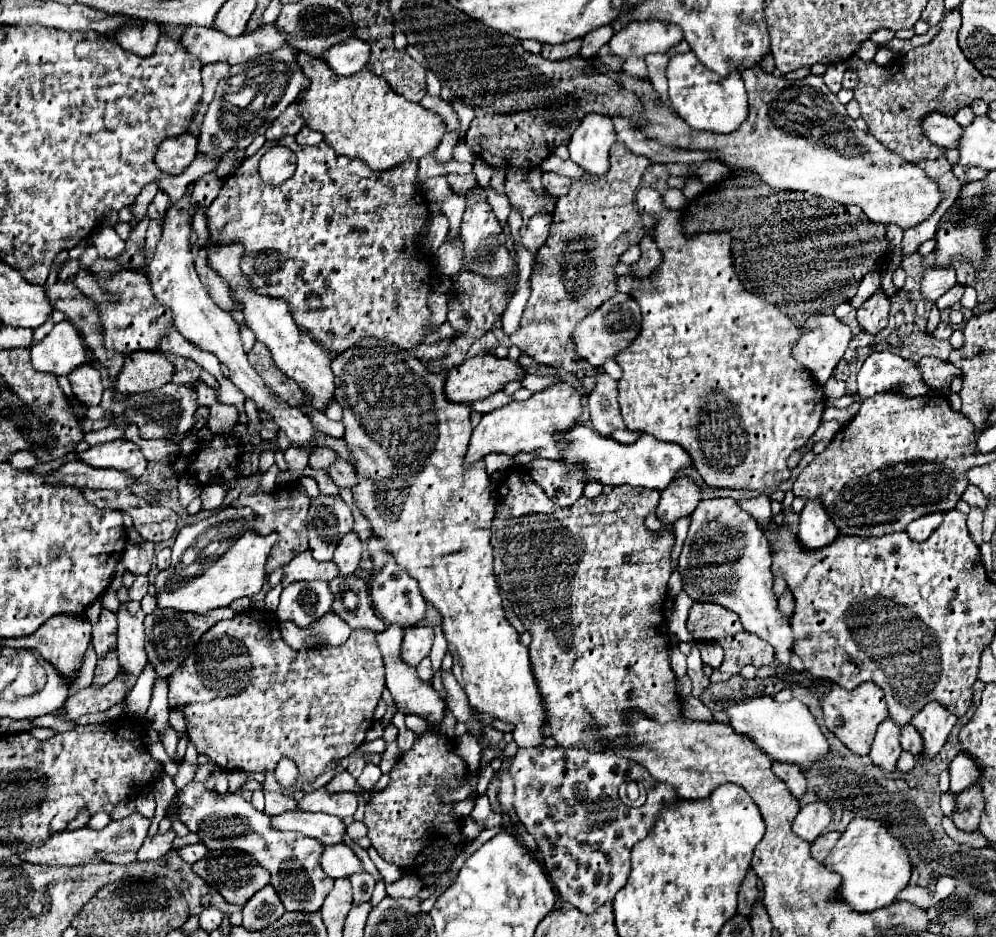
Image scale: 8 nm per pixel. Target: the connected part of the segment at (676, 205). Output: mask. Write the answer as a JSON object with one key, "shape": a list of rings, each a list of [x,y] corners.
{"shape":[[[669,188],[663,198],[665,205],[674,210],[680,210],[686,205],[686,198],[681,190]]]}

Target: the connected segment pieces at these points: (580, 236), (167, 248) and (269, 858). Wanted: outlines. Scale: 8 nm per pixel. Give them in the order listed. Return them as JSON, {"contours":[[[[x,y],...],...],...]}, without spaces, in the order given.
{"contours":[[[[616,142],[610,148],[608,174],[592,176],[584,172],[580,180],[572,180],[570,192],[556,200],[550,236],[534,258],[530,299],[520,328],[510,336],[510,342],[532,356],[538,364],[554,366],[556,370],[566,370],[578,376],[582,380],[584,396],[590,396],[596,380],[588,378],[584,368],[576,362],[578,352],[572,342],[574,328],[580,320],[584,320],[584,316],[588,316],[588,312],[594,312],[600,304],[604,304],[604,300],[618,292],[618,274],[614,268],[620,262],[620,256],[644,236],[644,224],[636,210],[634,196],[648,166],[648,158],[636,156]]],[[[184,194],[182,200],[178,200],[176,204],[170,204],[170,208],[166,212],[166,224],[162,230],[162,238],[160,238],[160,244],[148,266],[148,278],[152,278],[152,292],[154,292],[156,300],[160,300],[160,304],[164,304],[172,310],[172,320],[174,320],[178,332],[190,344],[198,346],[200,350],[212,352],[222,364],[226,364],[230,368],[230,380],[246,394],[246,398],[254,400],[258,408],[268,412],[292,444],[300,446],[308,454],[312,454],[314,442],[316,442],[312,424],[308,422],[308,418],[304,416],[304,412],[300,408],[288,406],[268,392],[262,378],[248,364],[248,358],[246,358],[246,352],[244,352],[242,340],[240,340],[240,326],[232,320],[232,316],[228,312],[220,310],[214,304],[214,300],[208,296],[208,290],[202,286],[202,282],[194,270],[192,250],[190,250],[190,230],[192,230],[194,212],[190,210],[190,200],[192,200],[192,196]]],[[[188,782],[182,790],[172,798],[166,818],[180,818],[188,826],[190,832],[202,838],[202,844],[208,850],[218,848],[238,848],[256,858],[260,866],[264,866],[272,874],[272,886],[276,888],[282,904],[290,912],[316,912],[322,908],[324,898],[330,894],[334,880],[324,874],[318,864],[318,858],[324,850],[320,840],[306,838],[300,832],[282,832],[274,830],[270,824],[270,816],[258,812],[252,802],[244,800],[238,792],[216,796],[216,790],[206,788],[204,782]]]]}

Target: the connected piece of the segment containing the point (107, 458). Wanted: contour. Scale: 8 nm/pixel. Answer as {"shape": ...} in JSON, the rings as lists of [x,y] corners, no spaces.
{"shape":[[[114,440],[90,446],[84,454],[78,454],[78,458],[92,468],[114,468],[132,476],[134,480],[140,478],[146,470],[144,454],[136,444],[128,440]]]}

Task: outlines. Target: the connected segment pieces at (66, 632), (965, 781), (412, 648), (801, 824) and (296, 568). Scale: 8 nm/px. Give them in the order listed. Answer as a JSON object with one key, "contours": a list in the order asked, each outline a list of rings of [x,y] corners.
{"contours":[[[[52,616],[32,636],[20,638],[16,642],[8,642],[6,640],[6,646],[38,650],[40,656],[44,656],[44,660],[48,660],[72,684],[78,678],[78,670],[82,666],[84,652],[86,652],[86,648],[90,644],[90,634],[92,634],[92,624],[88,622],[88,618],[80,618],[80,616],[78,618],[74,618],[74,616]]],[[[960,752],[952,760],[948,772],[950,772],[950,794],[954,794],[954,796],[964,792],[968,786],[972,786],[980,778],[980,768],[964,752]]],[[[428,626],[406,628],[402,648],[400,648],[400,658],[406,664],[416,666],[416,664],[420,664],[422,658],[426,658],[430,654],[432,642],[434,642],[434,630],[432,628],[428,628]]],[[[812,802],[802,806],[802,810],[798,812],[792,824],[792,830],[796,836],[812,842],[826,830],[830,820],[832,820],[830,806],[826,802]]],[[[306,550],[298,554],[288,566],[282,570],[282,586],[300,580],[332,580],[338,576],[338,568],[334,562],[316,562],[312,552]]]]}

